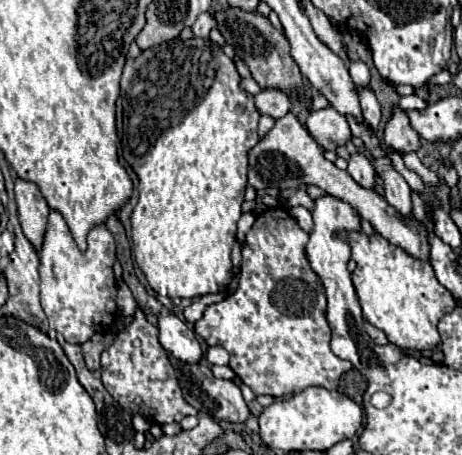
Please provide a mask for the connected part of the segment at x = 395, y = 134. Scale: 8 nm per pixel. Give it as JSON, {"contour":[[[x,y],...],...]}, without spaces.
{"contour":[[[394,109],[392,119],[386,125],[384,141],[388,147],[392,147],[398,153],[410,153],[420,149],[420,137],[410,127],[410,121],[402,109]]]}

